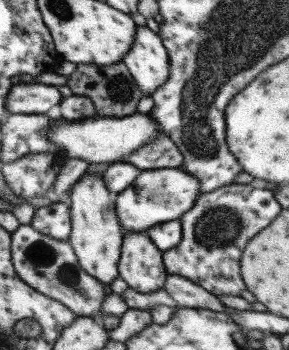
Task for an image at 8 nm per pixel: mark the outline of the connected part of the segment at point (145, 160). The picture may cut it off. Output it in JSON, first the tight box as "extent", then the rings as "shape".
{"extent":[129,130,182,170],"shape":[[[161,130],[153,141],[139,147],[135,153],[130,154],[129,163],[141,170],[156,168],[176,168],[182,166],[182,156],[175,144]]]}

